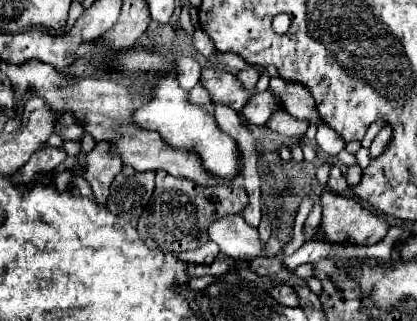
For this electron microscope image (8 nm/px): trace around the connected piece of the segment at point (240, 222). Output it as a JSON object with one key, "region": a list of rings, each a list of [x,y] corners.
{"region":[[[227,214],[215,220],[209,230],[209,238],[219,244],[221,252],[235,258],[235,264],[229,269],[239,268],[240,260],[253,260],[263,256],[257,228],[249,226],[241,214]]]}

